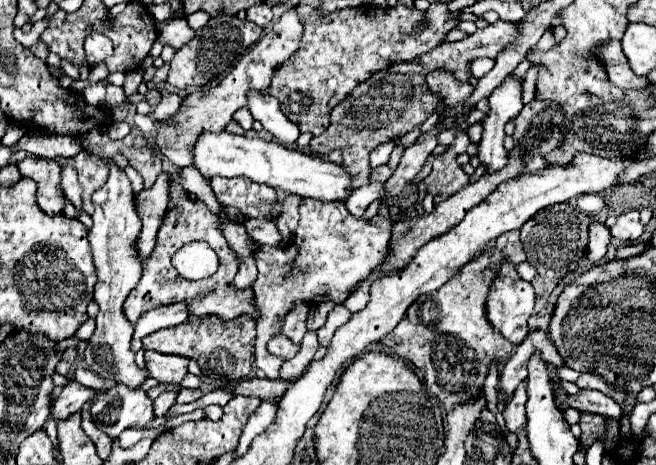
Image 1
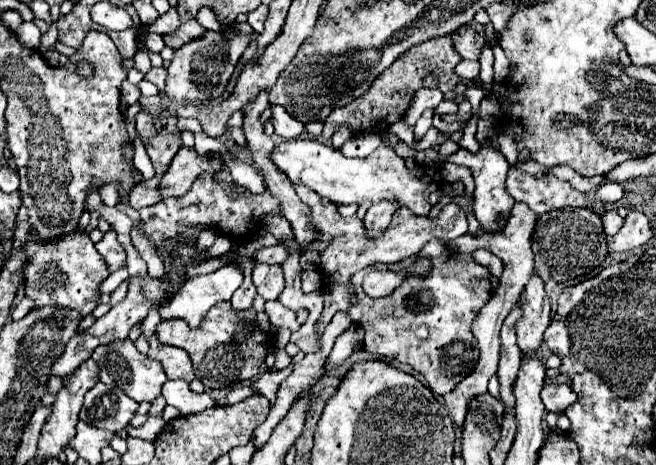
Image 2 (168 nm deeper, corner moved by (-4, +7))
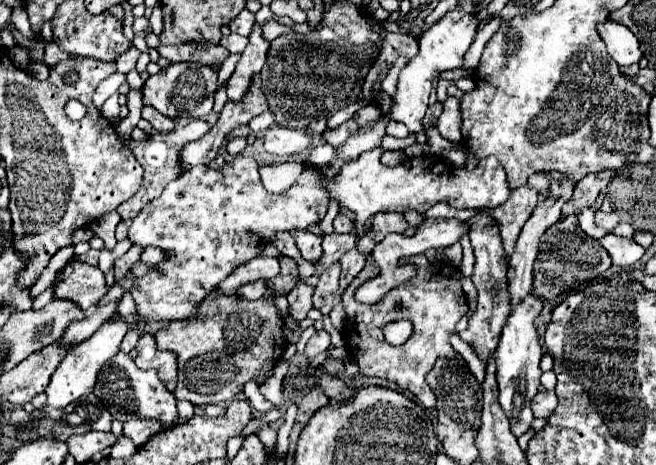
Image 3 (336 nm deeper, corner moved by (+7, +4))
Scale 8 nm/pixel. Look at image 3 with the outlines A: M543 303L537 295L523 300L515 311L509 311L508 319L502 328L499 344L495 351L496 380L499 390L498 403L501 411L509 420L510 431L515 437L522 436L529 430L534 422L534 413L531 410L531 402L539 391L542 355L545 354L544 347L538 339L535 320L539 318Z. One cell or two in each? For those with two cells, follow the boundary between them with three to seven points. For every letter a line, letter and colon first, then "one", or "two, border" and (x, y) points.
A: one

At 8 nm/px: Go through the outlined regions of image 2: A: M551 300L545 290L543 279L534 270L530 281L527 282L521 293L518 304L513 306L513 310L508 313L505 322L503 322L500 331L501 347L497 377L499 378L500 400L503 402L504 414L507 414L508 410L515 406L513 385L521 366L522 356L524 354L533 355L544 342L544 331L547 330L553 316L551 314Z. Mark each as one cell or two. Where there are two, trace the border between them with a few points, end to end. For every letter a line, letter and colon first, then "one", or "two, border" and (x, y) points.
A: two, border (518, 304), (517, 306), (521, 313), (515, 324), (515, 338), (516, 345), (523, 354)

